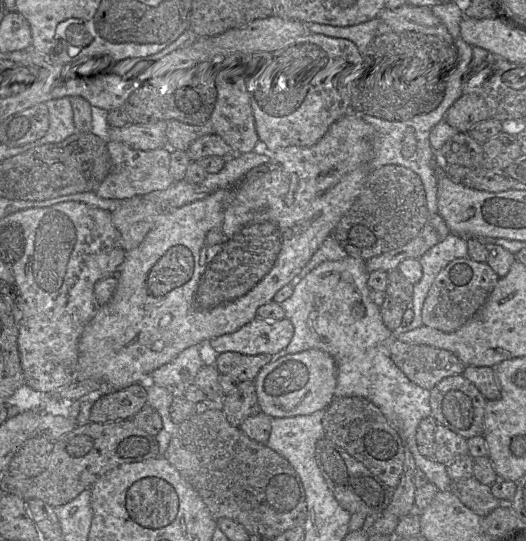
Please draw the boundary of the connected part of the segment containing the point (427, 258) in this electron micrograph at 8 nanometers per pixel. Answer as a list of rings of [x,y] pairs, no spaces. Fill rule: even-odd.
[[[452,232],[419,258],[423,274],[421,280],[414,284],[410,306],[414,311],[410,323],[412,328],[423,325],[422,307],[436,276],[447,264],[458,258],[469,258],[467,239]]]

